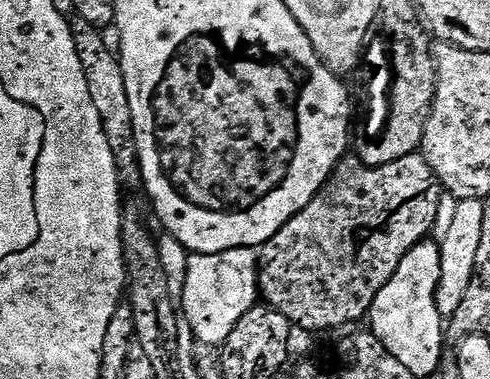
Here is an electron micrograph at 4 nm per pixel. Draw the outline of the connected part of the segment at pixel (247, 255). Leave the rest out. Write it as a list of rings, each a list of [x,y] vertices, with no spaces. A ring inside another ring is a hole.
[[[239,247],[238,249],[226,249],[222,253],[213,255],[189,254],[188,276],[184,279],[184,307],[182,303],[182,319],[194,334],[200,338],[201,344],[208,344],[219,348],[234,333],[234,325],[246,317],[246,313],[252,307],[257,306],[260,295],[260,269],[258,255],[253,248]]]

